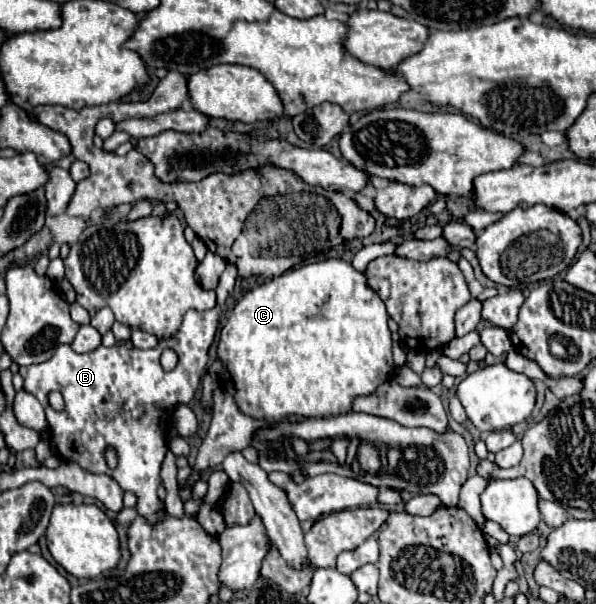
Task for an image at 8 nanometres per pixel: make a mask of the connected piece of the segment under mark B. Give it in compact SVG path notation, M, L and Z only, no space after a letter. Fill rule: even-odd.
M228 263L216 287L218 305L214 311L188 311L180 331L168 339L160 339L154 349L136 349L130 343L116 343L112 347L100 345L98 349L80 355L72 351L70 345L62 345L46 363L20 367L24 391L32 393L46 411L52 453L62 461L78 463L88 473L104 473L124 491L132 491L138 497L138 515L150 523L164 515L160 513L156 489L160 485L160 465L168 453L168 431L172 429L170 413L174 413L178 405L186 405L194 399L206 371L208 349L216 335L220 307L232 293L236 279L238 269ZM164 347L178 353L178 365L172 371L164 371L160 365ZM50 391L62 393L66 403L62 411L54 411L48 405ZM106 445L112 445L118 451L118 467L114 471L108 469L102 455Z

